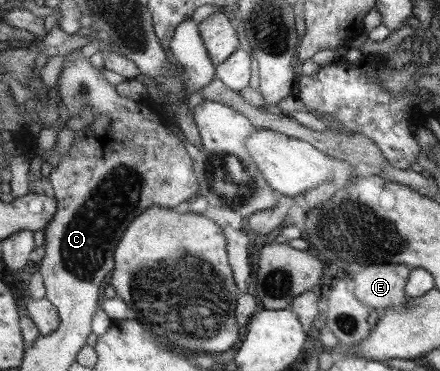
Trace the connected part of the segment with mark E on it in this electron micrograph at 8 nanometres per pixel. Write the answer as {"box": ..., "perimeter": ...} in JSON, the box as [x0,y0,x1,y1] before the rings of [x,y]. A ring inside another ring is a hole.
{"box":[350,264,409,314],"perimeter":[[[398,264],[366,265],[350,281],[354,297],[378,314],[385,309],[403,307],[408,298],[405,285],[409,270],[407,266]]]}

